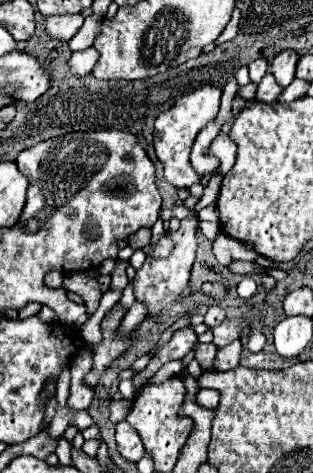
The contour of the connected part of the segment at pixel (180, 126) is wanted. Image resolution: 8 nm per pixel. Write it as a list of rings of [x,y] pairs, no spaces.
[[[202,86],[186,96],[182,96],[170,110],[162,112],[154,122],[154,150],[158,160],[164,164],[164,178],[176,188],[190,188],[200,180],[190,164],[190,150],[194,144],[196,134],[206,126],[210,120],[216,118],[220,110],[220,96],[222,90],[214,86]]]

